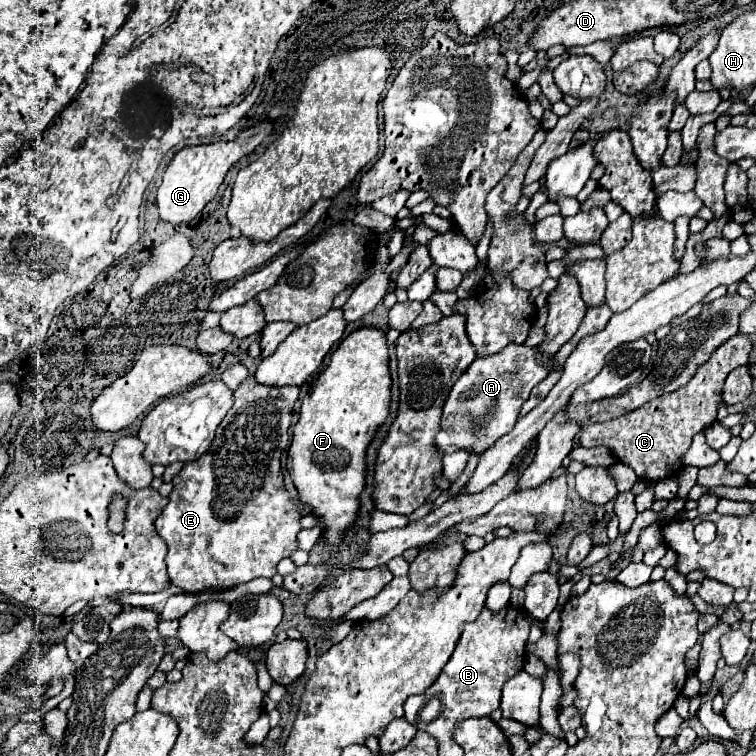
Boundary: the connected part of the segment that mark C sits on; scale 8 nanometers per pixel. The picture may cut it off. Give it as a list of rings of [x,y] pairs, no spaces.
[[[737,334],[725,344],[721,344],[709,362],[705,362],[691,382],[677,392],[663,394],[649,404],[623,414],[619,418],[607,422],[593,422],[581,426],[581,444],[585,448],[591,446],[607,446],[619,462],[629,464],[635,474],[645,482],[655,482],[671,476],[681,466],[681,454],[687,452],[691,440],[697,432],[705,430],[717,420],[717,404],[721,402],[721,388],[727,374],[737,366],[749,364],[749,354],[753,350],[751,340],[745,334]]]

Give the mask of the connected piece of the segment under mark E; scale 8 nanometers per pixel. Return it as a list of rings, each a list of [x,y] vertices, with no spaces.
[[[253,376],[245,378],[239,388],[233,392],[235,394],[235,404],[233,408],[227,412],[227,416],[223,418],[221,426],[217,428],[217,434],[215,434],[215,440],[211,444],[211,450],[207,454],[203,454],[199,460],[195,462],[187,462],[183,464],[181,472],[173,478],[173,492],[169,496],[169,504],[165,506],[163,514],[157,518],[155,526],[157,526],[157,532],[159,536],[167,542],[169,546],[169,552],[167,552],[167,558],[165,558],[165,564],[167,564],[167,574],[169,574],[169,580],[171,584],[183,588],[185,592],[201,592],[201,590],[209,590],[209,588],[233,588],[237,584],[245,584],[253,578],[259,578],[259,576],[265,576],[265,578],[273,578],[277,574],[277,564],[279,560],[283,558],[289,558],[293,550],[297,550],[297,534],[301,530],[301,524],[299,524],[299,518],[301,518],[301,510],[291,502],[291,496],[289,492],[285,490],[283,486],[283,476],[281,476],[281,452],[289,446],[289,420],[291,420],[291,410],[293,410],[293,404],[299,396],[299,388],[271,388],[271,386],[263,386],[263,384],[257,384],[253,380]]]

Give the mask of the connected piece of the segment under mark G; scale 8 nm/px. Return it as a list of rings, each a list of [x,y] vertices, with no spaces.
[[[261,122],[255,124],[249,130],[243,130],[235,140],[221,140],[221,142],[211,142],[211,144],[199,144],[199,146],[189,146],[183,148],[167,166],[165,176],[161,186],[157,188],[157,208],[159,208],[159,216],[165,222],[171,224],[183,224],[193,220],[207,202],[211,202],[227,174],[227,170],[239,162],[243,156],[251,154],[255,150],[257,144],[261,144],[261,140],[271,132],[273,124],[271,122]]]

